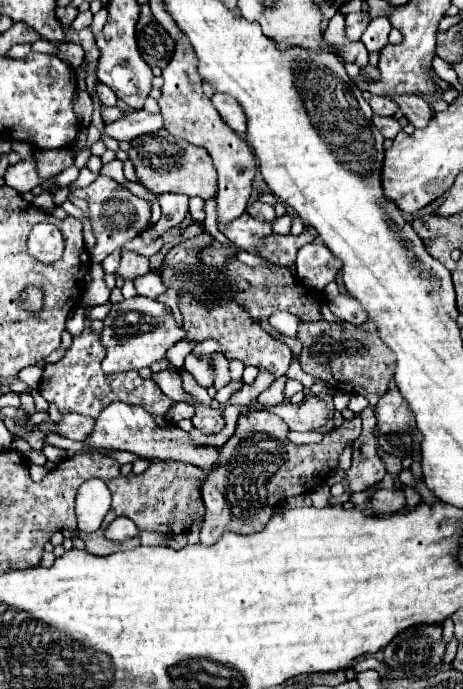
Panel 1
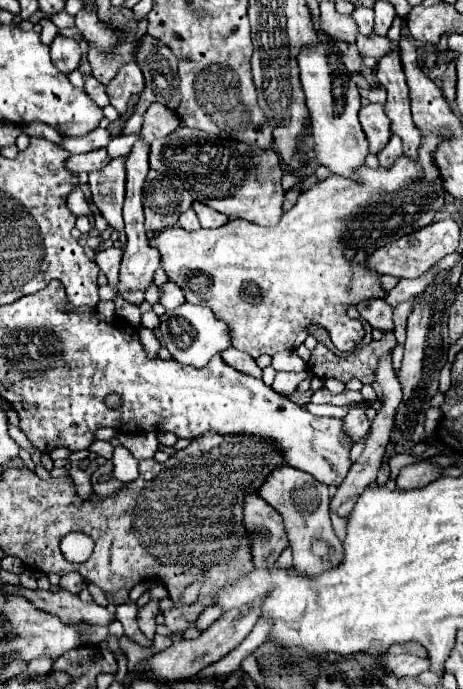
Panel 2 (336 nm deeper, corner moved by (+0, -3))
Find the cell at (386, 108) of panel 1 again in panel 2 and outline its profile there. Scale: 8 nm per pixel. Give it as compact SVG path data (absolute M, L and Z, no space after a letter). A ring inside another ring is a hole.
M368 104L360 108L360 124L364 128L364 134L370 142L370 152L378 154L390 138L390 122L384 114L384 108L380 104Z

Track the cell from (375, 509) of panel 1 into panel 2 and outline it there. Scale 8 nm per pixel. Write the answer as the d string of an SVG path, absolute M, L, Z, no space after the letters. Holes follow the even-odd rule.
M416 462L410 466L404 466L396 478L396 486L400 490L414 490L428 486L432 480L436 480L440 474L440 466L430 462Z

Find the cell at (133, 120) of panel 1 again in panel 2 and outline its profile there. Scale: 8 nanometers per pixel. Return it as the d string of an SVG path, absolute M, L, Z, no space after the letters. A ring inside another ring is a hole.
M96 128L90 134L86 134L84 138L64 138L60 142L60 146L64 146L70 154L76 152L92 152L92 150L100 150L110 142L110 132L106 128Z

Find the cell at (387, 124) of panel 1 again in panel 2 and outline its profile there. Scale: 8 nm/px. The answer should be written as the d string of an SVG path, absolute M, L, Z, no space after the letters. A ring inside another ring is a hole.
M392 136L392 138L390 138L390 142L386 144L386 148L378 154L380 166L390 166L390 164L392 164L392 160L400 158L400 154L402 154L402 142L400 142L400 138L398 138L398 136Z

